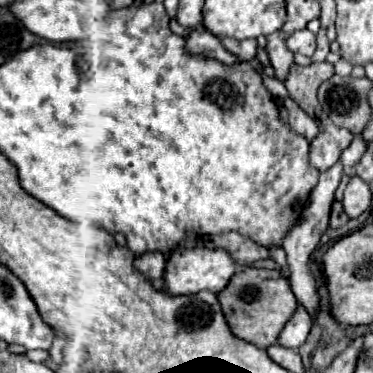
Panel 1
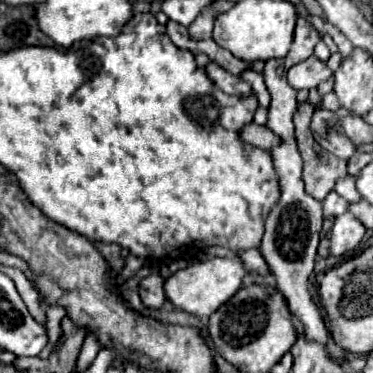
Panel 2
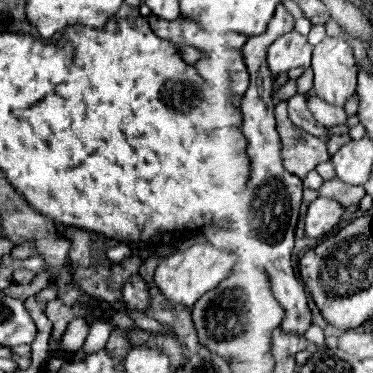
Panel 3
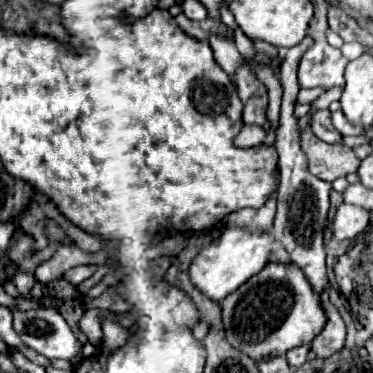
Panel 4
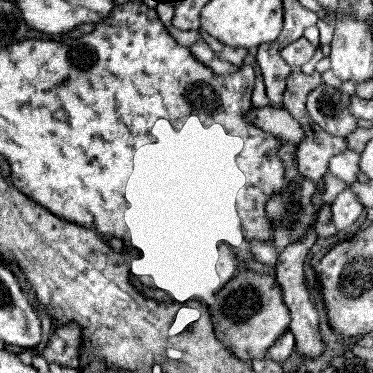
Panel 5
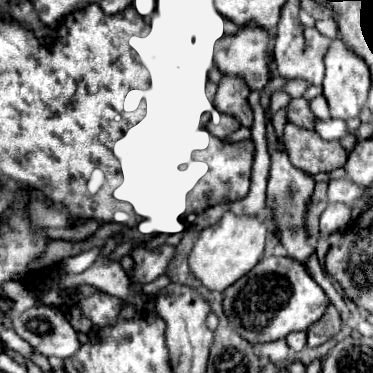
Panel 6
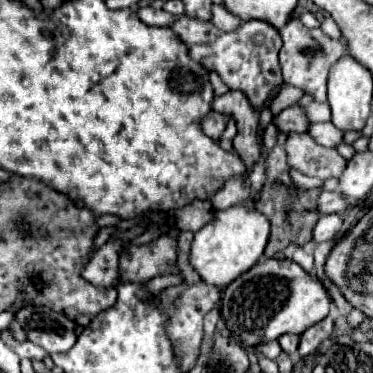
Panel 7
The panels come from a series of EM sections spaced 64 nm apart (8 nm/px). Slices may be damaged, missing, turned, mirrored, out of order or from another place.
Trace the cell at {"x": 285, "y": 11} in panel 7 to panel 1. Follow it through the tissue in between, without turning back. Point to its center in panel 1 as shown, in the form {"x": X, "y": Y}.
{"x": 249, "y": 7}

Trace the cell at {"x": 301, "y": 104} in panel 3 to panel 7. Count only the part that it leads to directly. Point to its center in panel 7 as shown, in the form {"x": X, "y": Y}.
{"x": 293, "y": 119}

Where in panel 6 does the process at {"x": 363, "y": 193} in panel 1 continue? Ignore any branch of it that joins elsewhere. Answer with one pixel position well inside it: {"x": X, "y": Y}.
{"x": 337, "y": 216}

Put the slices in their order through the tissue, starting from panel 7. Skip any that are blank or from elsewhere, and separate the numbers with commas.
7, 6, 4, 3, 2, 5, 1

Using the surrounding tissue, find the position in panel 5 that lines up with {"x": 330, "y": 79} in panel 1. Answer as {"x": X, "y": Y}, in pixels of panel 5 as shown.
{"x": 325, "y": 86}

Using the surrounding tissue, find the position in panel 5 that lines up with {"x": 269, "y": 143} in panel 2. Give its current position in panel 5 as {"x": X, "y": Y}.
{"x": 263, "y": 125}

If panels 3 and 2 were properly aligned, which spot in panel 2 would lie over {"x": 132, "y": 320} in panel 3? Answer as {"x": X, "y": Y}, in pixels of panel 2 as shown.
{"x": 150, "y": 330}

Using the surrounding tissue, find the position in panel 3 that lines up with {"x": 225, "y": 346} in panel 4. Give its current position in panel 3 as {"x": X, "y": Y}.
{"x": 199, "y": 344}

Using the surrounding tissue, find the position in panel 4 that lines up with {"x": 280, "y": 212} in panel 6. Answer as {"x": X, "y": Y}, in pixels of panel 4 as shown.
{"x": 292, "y": 216}

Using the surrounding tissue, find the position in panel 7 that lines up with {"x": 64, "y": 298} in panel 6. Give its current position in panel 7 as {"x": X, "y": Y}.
{"x": 58, "y": 294}

